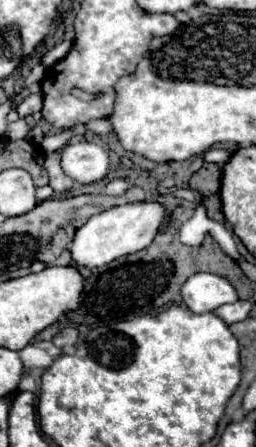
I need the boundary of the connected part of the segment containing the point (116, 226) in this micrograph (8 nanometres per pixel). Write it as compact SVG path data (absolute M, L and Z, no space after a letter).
M153 200L131 202L125 206L113 206L101 214L95 214L75 234L75 240L71 244L73 260L77 266L99 268L121 256L139 252L153 242L155 234L159 232L161 224L165 222L165 218L167 218L165 204L159 204Z

